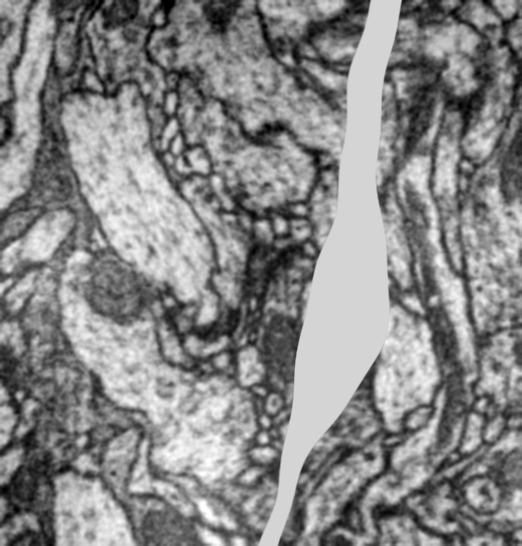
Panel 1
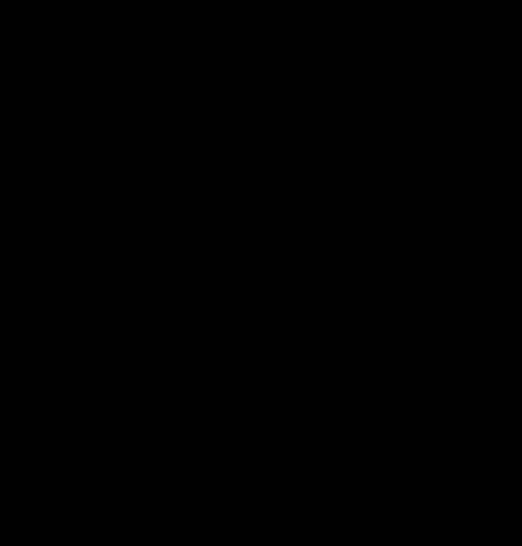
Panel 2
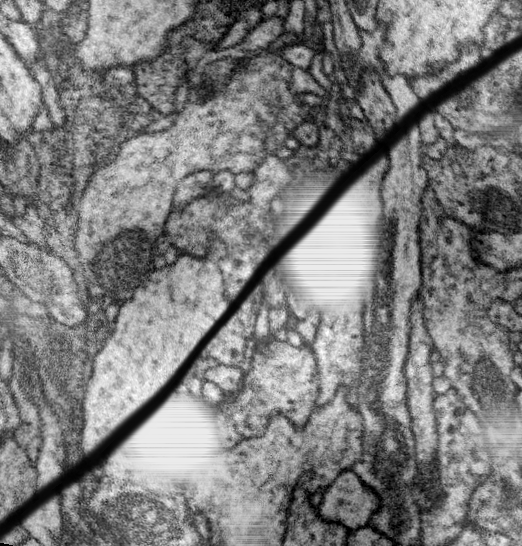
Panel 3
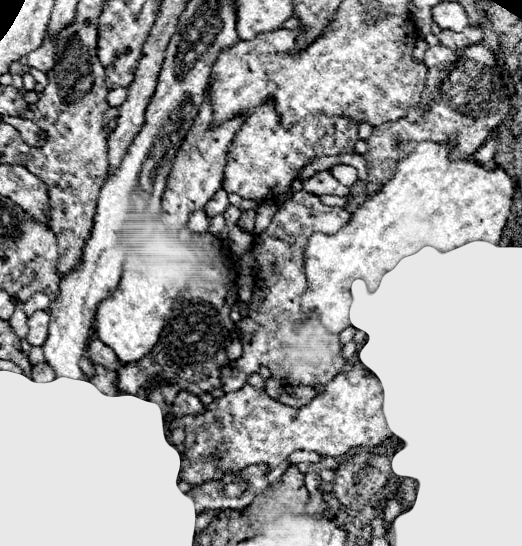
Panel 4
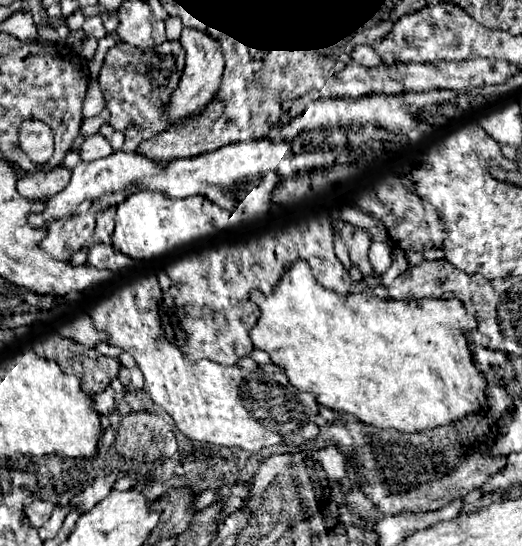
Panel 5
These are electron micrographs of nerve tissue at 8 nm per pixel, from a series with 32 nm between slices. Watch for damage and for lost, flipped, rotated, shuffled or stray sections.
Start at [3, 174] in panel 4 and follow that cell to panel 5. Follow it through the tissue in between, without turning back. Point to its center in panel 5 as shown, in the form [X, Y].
[201, 83]

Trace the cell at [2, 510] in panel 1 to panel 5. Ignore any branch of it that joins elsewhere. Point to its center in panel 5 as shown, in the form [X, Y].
[38, 512]

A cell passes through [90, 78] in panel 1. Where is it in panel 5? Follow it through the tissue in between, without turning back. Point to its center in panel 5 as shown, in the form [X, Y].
[484, 358]

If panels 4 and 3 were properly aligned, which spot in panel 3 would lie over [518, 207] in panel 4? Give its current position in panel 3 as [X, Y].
[71, 452]

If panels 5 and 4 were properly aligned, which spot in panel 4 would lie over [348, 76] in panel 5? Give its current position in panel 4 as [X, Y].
[125, 118]

